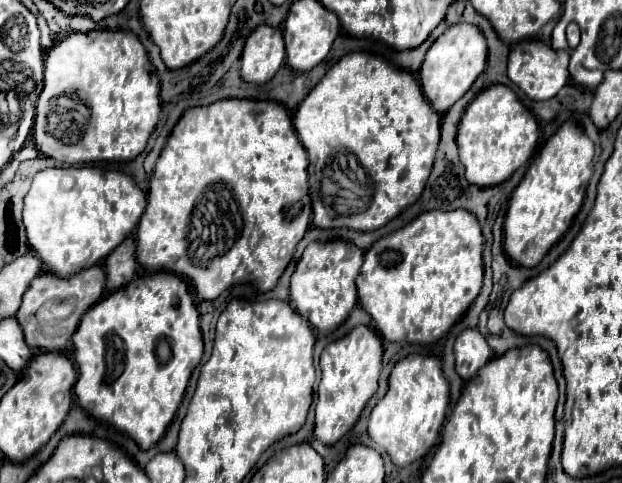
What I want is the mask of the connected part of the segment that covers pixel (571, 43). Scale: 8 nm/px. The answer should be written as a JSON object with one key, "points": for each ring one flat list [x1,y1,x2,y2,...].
{"points":[[571,22,566,29,566,37,568,46,571,49,575,49,580,43,581,32,578,25,575,22]]}

